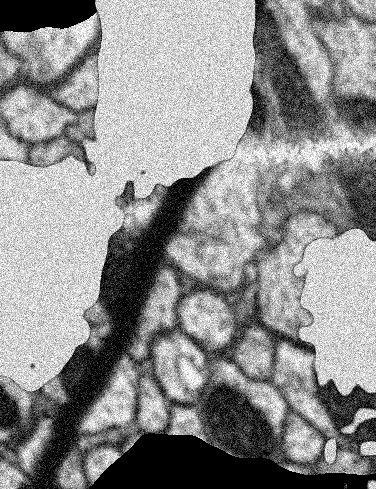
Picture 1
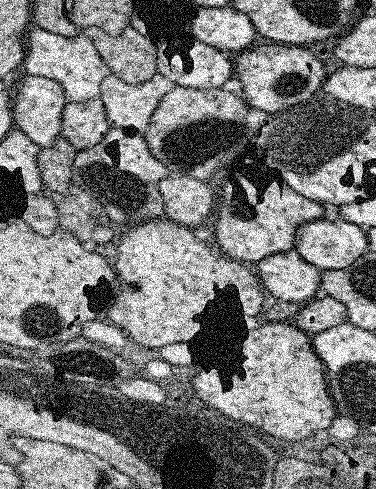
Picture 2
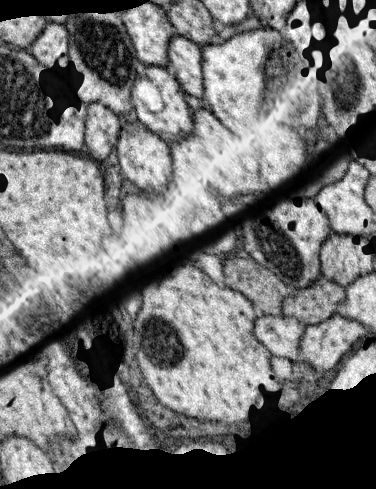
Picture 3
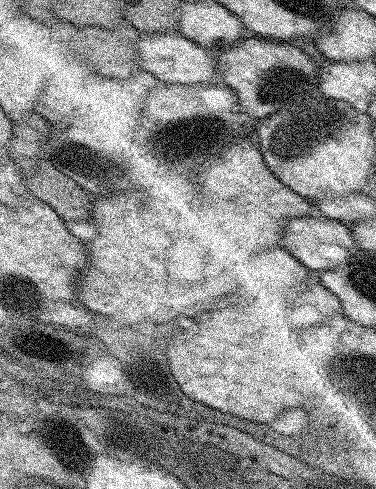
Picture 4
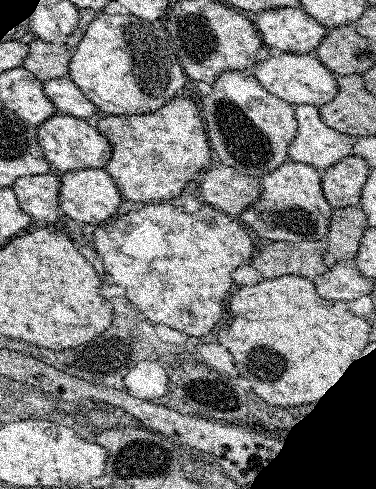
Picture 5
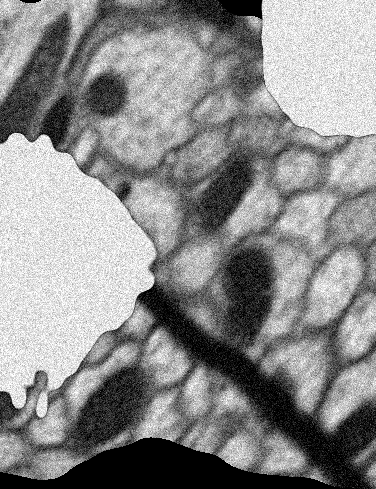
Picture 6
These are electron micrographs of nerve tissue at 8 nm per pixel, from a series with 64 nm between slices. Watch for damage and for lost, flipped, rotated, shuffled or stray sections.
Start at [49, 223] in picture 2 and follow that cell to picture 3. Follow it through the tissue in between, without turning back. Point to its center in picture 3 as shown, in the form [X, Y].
[281, 335]

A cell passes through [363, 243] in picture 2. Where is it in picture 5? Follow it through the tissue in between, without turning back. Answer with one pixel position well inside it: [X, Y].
[70, 144]

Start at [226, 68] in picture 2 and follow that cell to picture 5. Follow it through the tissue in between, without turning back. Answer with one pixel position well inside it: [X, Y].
[302, 80]

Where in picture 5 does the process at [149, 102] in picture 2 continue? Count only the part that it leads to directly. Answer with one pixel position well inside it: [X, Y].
[315, 144]

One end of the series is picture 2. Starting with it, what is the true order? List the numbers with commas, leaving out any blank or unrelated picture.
2, 6, 1, 3, 4, 5

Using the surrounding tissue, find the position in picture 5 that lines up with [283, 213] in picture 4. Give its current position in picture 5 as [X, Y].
[113, 140]

